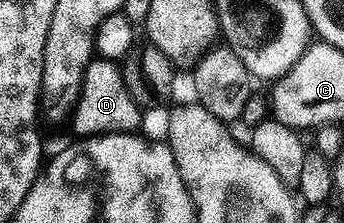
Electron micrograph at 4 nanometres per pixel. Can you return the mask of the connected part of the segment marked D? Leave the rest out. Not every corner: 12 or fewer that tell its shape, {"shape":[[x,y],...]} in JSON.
{"shape":[[93,58],[74,101],[76,138],[135,133],[141,105],[121,65]]}

